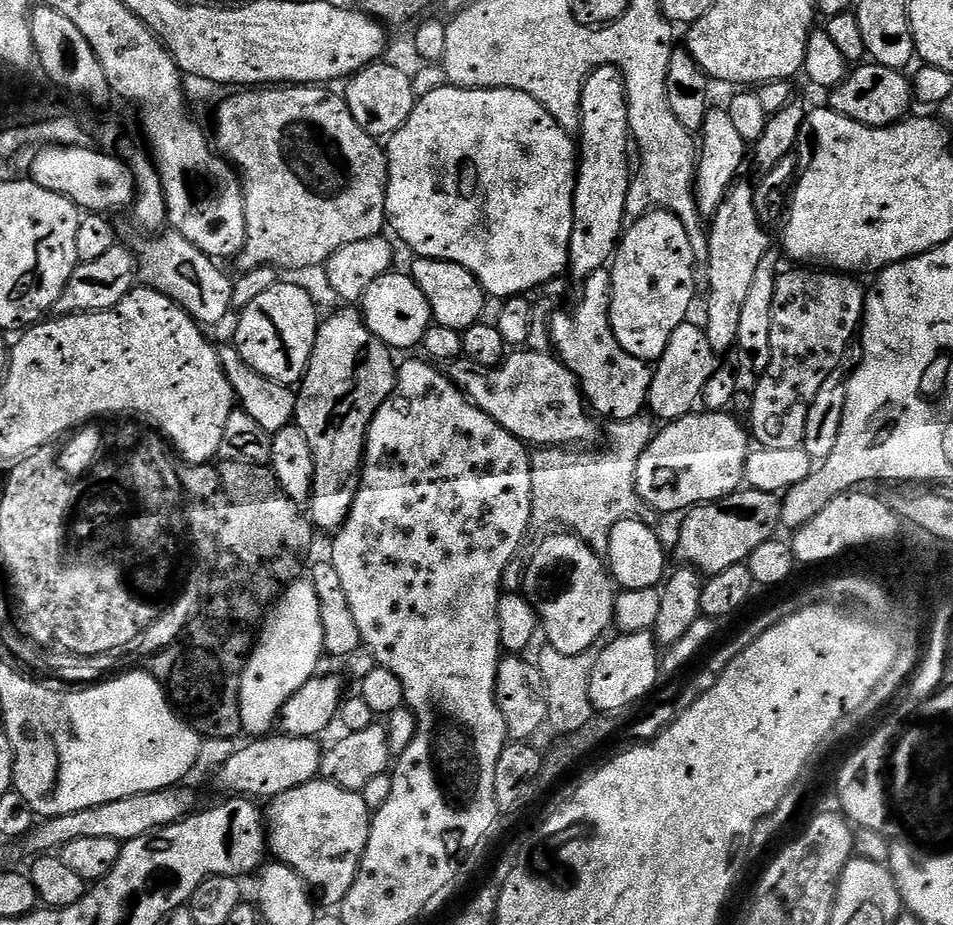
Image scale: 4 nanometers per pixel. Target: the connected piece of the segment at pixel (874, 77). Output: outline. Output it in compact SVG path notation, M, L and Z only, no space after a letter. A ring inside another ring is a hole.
M871 62L861 63L851 69L837 88L827 93L827 107L854 122L862 122L868 128L888 128L891 124L899 124L911 113L908 111L911 110L912 104L914 105L914 84L904 75L898 68Z

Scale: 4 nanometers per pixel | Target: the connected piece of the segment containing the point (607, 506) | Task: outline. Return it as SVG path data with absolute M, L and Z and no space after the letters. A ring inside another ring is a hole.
M641 414L629 420L613 420L607 425L606 440L608 448L601 452L596 450L573 450L567 448L541 448L537 447L531 453L532 457L532 522L538 529L563 530L577 536L598 557L607 557L610 550L610 534L614 526L623 520L641 520L643 524L655 525L658 520L657 513L648 507L636 489L636 475L638 474L638 458L646 450L654 435L653 421L647 415Z

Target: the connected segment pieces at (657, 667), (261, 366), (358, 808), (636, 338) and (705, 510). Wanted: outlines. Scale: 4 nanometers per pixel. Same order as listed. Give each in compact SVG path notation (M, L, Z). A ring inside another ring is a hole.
M626 632L617 637L600 648L594 662L594 674L590 674L591 704L602 714L621 713L620 710L650 693L656 679L662 676L662 656L652 632Z
M281 282L270 286L266 294L258 294L250 306L239 313L234 346L242 358L258 374L279 384L299 385L314 350L318 315L312 296L300 284Z
M317 778L294 790L286 790L286 794L275 797L269 804L272 805L266 808L266 831L271 855L279 863L294 869L309 889L315 890L318 896L320 891L320 896L326 903L332 906L340 905L350 886L354 886L358 866L362 862L362 854L368 841L370 810L363 795L340 788L330 780Z
M649 210L637 215L636 220L627 225L620 238L620 246L616 249L610 264L612 273L612 301L610 302L610 322L614 330L614 338L618 338L618 346L626 350L626 354L634 354L634 358L645 362L655 362L666 350L670 342L670 334L678 330L688 319L688 311L692 308L692 299L696 296L696 264L698 258L692 252L690 238L686 238L686 230L682 222L672 212Z
M745 487L724 496L721 500L714 500L711 504L697 504L683 513L684 521L680 524L680 533L676 536L676 556L685 565L691 566L705 577L722 574L730 566L745 563L762 542L773 539L777 535L776 527L781 527L780 518L781 497L775 492L763 492Z

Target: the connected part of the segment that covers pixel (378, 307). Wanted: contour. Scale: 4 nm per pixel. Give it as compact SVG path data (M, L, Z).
M399 270L387 272L368 287L362 301L362 311L369 330L393 350L412 348L415 344L417 347L423 341L428 327L434 323L426 294L418 290L411 275L404 273L403 276Z

